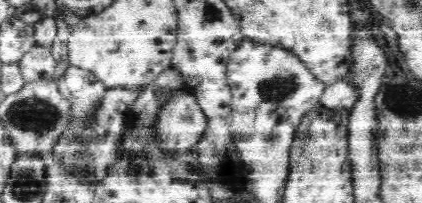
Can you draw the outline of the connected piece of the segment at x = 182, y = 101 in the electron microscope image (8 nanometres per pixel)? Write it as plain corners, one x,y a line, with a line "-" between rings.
193,95
176,97
176,100
173,100
168,107
169,109
161,113
161,129
159,129
161,137
165,137
165,145
169,145
169,151
193,149
207,131
207,123
209,123
207,114
199,109
200,105
193,99

